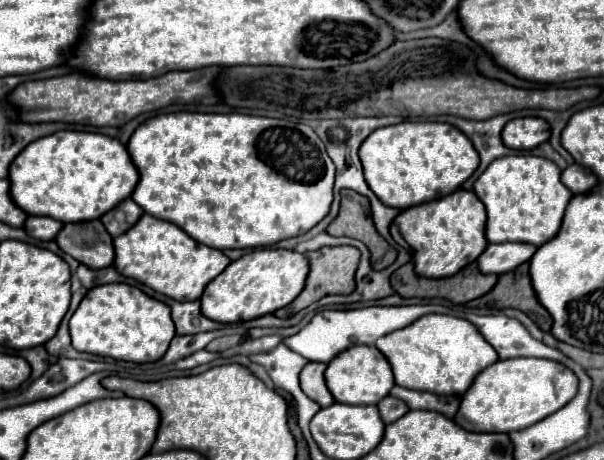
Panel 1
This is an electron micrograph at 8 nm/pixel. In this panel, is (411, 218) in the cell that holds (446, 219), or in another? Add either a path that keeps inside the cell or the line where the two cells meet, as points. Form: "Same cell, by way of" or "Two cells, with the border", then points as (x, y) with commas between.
Same cell, by way of (440, 212), (426, 225)

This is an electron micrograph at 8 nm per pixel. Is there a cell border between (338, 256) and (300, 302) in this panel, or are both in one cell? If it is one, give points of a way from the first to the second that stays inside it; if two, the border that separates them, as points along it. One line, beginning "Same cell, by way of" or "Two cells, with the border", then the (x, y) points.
Same cell, by way of (310, 289)

